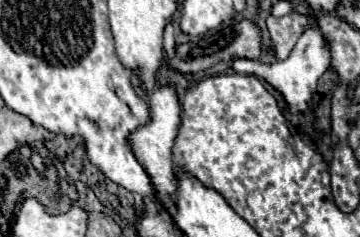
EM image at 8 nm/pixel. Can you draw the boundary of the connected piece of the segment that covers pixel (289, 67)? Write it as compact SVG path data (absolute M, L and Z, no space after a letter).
M313 18L313 24L301 34L301 38L297 40L293 52L289 54L287 60L283 62L275 62L275 64L263 64L259 60L247 60L247 58L235 58L231 68L235 72L243 72L243 74L255 74L255 76L261 76L265 78L275 90L279 90L285 98L285 102L289 104L289 108L293 112L303 112L307 110L307 104L311 100L311 94L315 92L315 86L317 86L317 80L323 76L323 72L329 68L331 64L331 52L315 24L315 18Z

